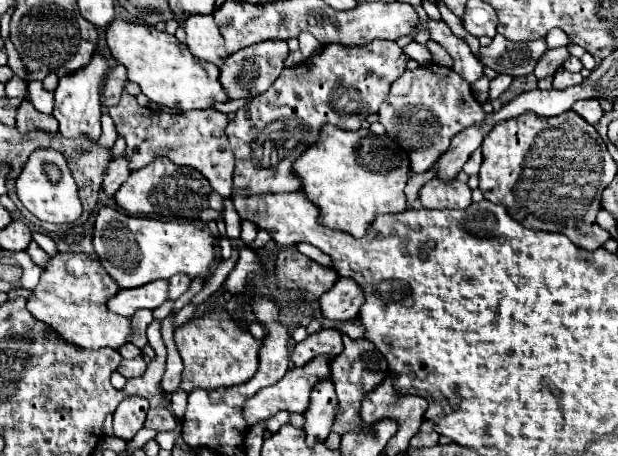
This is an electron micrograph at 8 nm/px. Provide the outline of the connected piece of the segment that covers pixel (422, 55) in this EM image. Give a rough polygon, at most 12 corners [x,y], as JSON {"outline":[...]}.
{"outline":[[411,42],[403,48],[409,58],[419,64],[431,64],[427,46]]}

